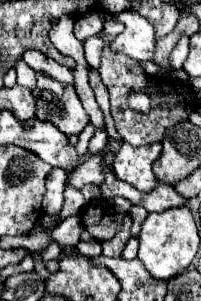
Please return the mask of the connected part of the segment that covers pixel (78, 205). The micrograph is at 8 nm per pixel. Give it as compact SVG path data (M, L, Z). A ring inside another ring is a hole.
M66 186L66 192L64 192L64 206L62 206L62 210L60 210L60 218L58 218L58 222L54 222L54 224L50 226L50 230L56 228L60 222L64 222L68 216L74 216L74 214L78 216L80 210L82 210L82 206L86 206L84 196L82 196L76 188Z

